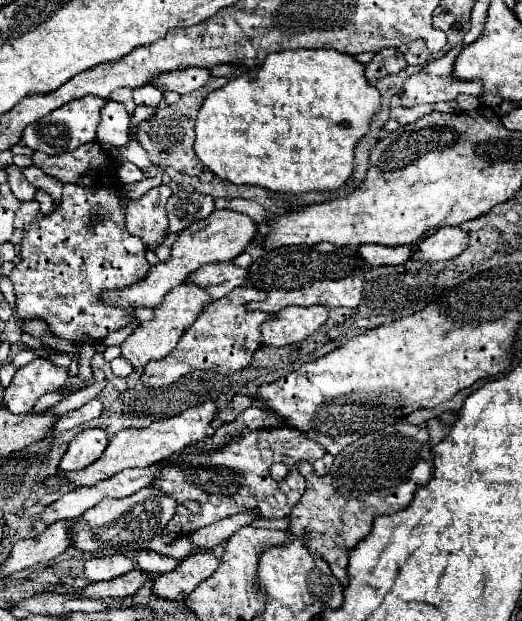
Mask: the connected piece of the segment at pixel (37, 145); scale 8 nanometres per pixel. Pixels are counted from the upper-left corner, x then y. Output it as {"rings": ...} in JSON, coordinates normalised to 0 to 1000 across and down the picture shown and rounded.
{"rings":[[[161,155],[149,161],[138,161],[138,164],[123,167],[119,174],[88,184],[73,196],[57,200],[54,206],[46,206],[42,225],[50,229],[54,238],[88,245],[96,251],[119,248],[130,242],[146,242],[149,235],[184,225],[184,203],[192,196],[192,177],[199,174],[199,164],[203,164],[199,158],[184,158],[184,155]]]}

